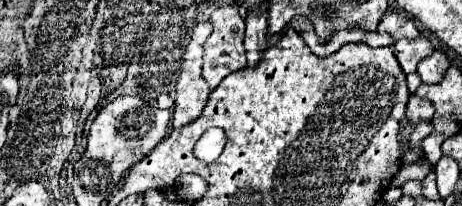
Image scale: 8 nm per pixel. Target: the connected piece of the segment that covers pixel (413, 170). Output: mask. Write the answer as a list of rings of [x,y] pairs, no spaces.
[[[422,159],[420,163],[412,163],[412,165],[402,165],[400,171],[396,173],[396,177],[392,179],[392,185],[394,187],[400,187],[404,181],[408,179],[416,179],[416,181],[422,181],[430,171],[434,169],[432,163],[428,163],[428,159]]]

